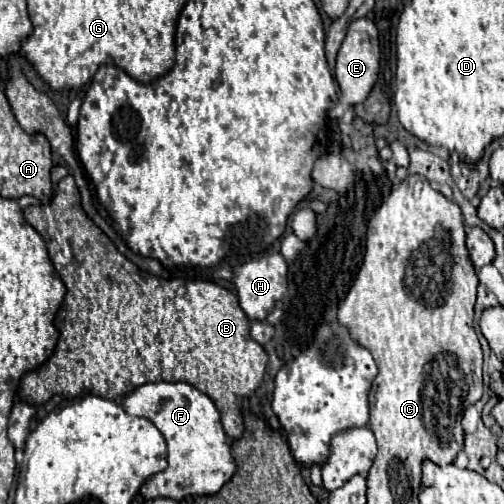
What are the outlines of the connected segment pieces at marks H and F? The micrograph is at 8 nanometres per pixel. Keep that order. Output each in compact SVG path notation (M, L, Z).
M272 253L260 259L252 259L244 265L240 265L234 271L234 283L236 289L240 291L240 307L248 315L250 321L264 321L268 313L276 307L278 301L284 299L286 289L288 289L288 263L280 253Z
M166 381L144 383L126 393L120 399L120 405L130 415L150 419L164 435L168 445L168 467L146 479L146 483L140 487L144 499L168 497L178 501L186 495L214 495L236 473L236 463L230 455L230 445L220 423L220 413L212 399L200 393L196 387L188 383Z

